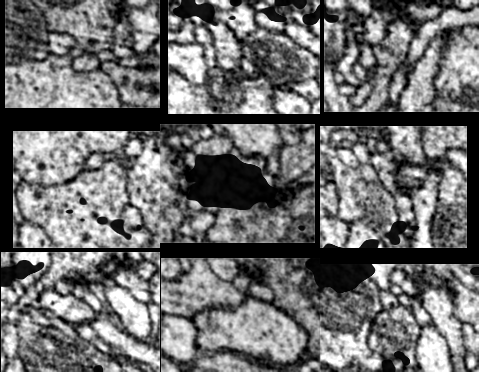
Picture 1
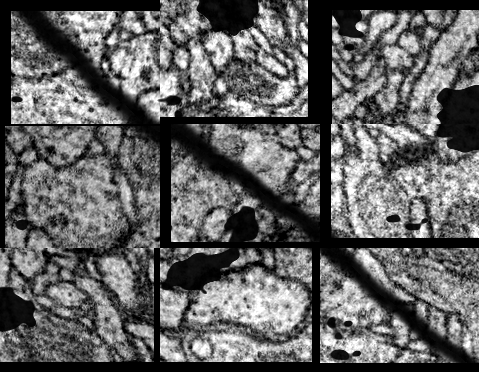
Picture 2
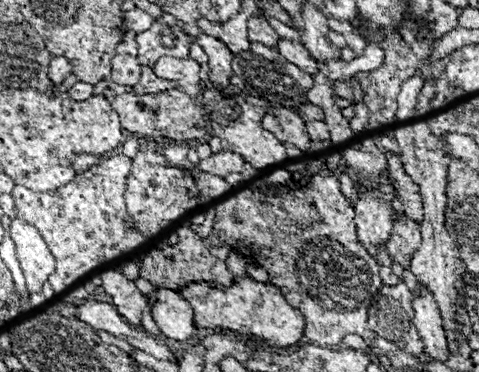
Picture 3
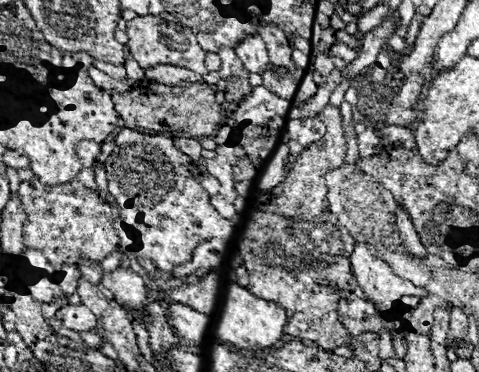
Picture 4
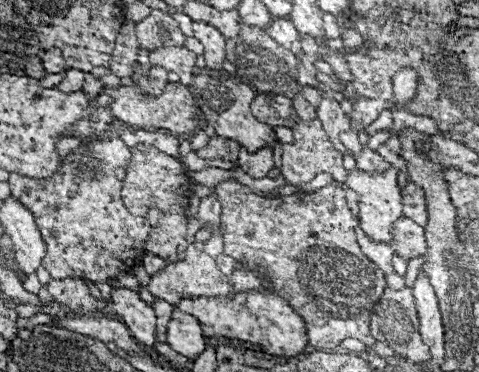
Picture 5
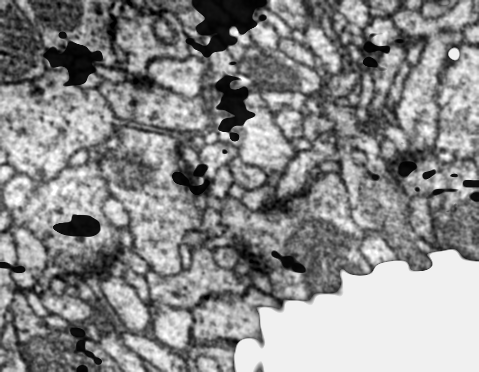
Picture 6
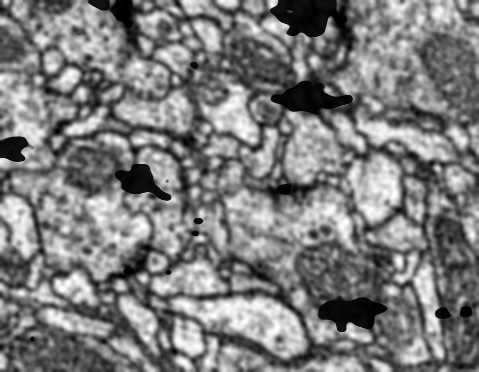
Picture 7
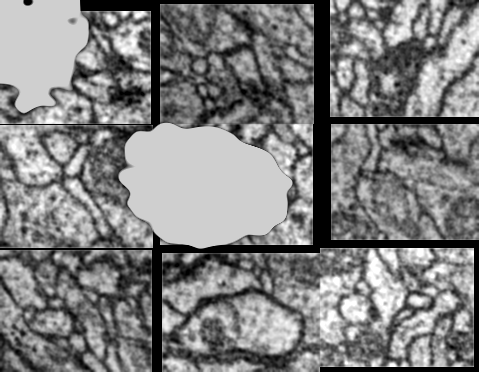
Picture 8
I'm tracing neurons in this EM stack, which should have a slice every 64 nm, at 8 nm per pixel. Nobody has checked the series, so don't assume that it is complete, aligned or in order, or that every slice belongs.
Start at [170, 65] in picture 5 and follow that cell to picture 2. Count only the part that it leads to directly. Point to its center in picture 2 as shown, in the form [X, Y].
[160, 89]

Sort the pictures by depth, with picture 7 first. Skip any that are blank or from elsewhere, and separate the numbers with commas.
7, 5, 3, 1, 6, 2, 4, 8

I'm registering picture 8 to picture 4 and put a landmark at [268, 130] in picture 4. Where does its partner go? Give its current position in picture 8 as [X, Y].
[251, 125]

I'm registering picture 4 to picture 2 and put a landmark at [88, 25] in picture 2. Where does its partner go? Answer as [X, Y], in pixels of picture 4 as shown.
[100, 0]

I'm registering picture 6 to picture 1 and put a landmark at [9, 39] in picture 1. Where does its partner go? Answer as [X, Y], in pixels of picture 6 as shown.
[5, 55]

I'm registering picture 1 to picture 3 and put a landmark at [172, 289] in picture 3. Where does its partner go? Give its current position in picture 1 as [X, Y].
[181, 314]

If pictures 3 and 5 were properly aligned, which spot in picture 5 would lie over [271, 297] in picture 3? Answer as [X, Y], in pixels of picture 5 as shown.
[275, 306]

